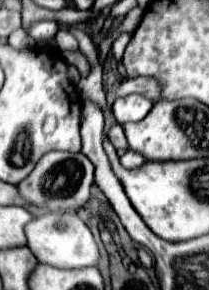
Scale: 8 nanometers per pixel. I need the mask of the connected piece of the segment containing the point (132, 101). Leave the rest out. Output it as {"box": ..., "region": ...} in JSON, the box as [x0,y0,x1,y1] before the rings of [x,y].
{"box":[113,94,153,124],"region":[[[131,94],[125,98],[117,98],[113,102],[113,114],[119,124],[139,122],[143,116],[147,116],[151,106],[153,106],[153,102],[149,98],[143,98],[139,94]]]}

